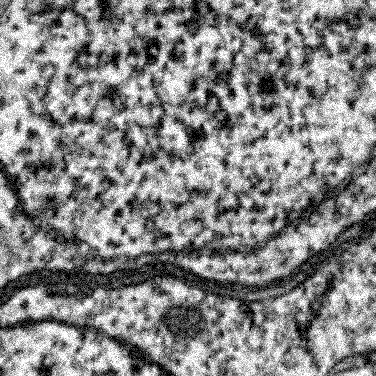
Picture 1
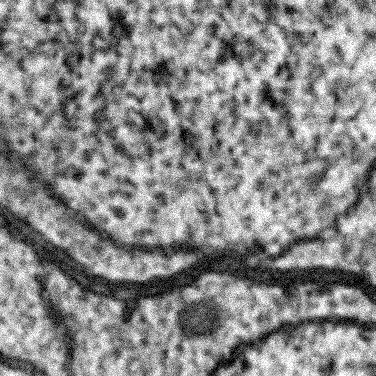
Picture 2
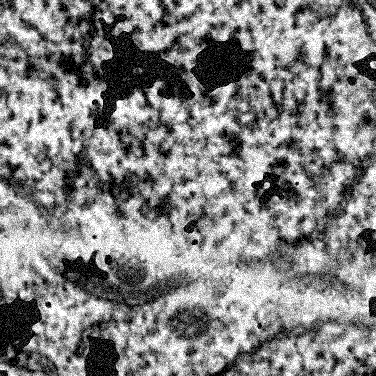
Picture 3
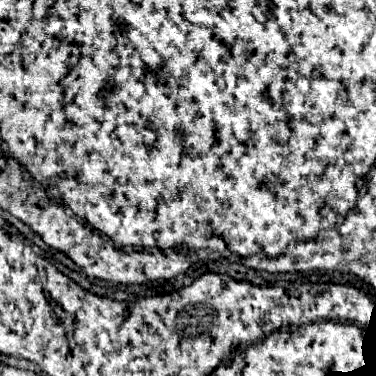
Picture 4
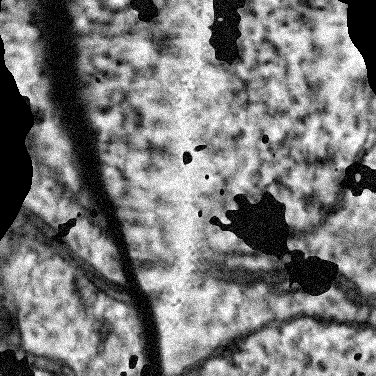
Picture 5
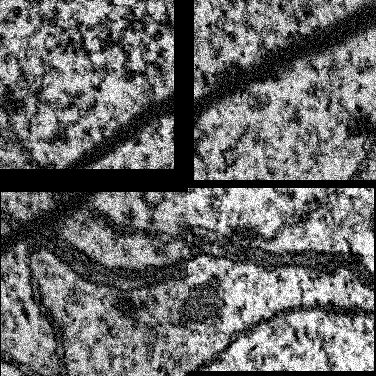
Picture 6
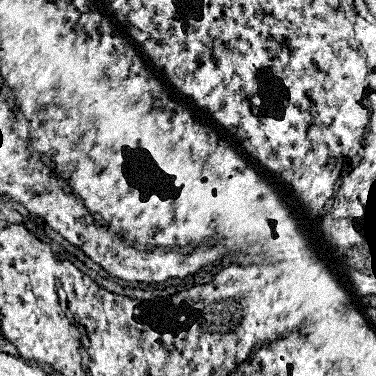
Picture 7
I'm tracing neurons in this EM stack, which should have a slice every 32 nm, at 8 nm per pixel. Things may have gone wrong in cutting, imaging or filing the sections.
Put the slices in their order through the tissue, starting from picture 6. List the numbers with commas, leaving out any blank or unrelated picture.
6, 7, 2, 4, 1, 5, 3

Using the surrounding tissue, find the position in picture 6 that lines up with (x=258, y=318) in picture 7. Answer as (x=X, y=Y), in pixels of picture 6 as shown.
(x=233, y=308)

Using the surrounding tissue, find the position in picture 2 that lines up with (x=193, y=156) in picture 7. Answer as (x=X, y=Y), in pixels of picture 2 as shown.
(x=187, y=173)

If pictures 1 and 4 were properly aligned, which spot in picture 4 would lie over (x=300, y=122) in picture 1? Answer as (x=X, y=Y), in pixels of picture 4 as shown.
(x=75, y=122)

